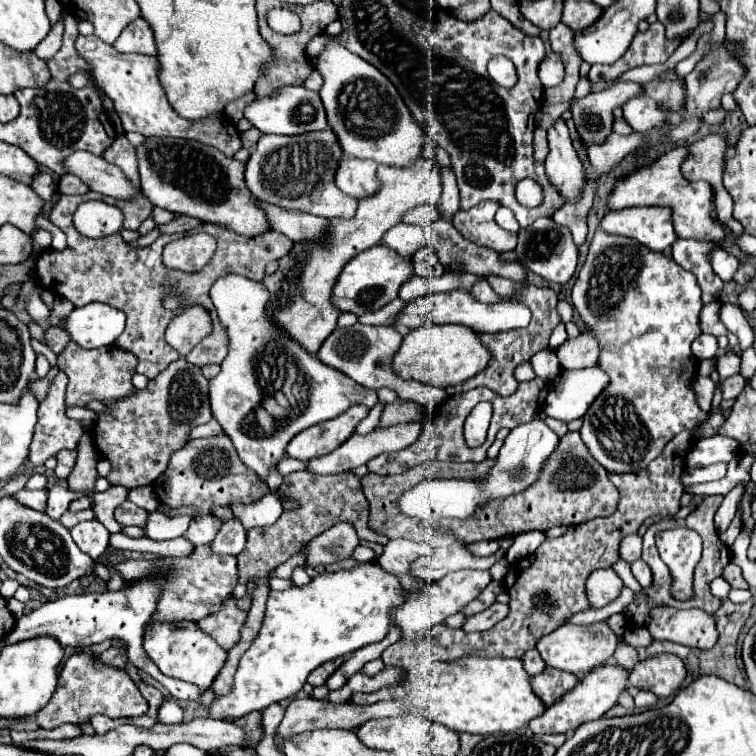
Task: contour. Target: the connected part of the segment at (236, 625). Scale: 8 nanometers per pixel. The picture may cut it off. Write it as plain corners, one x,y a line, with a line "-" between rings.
232,596
230,602
226,602
226,606
222,606
218,614
204,618
200,624
202,624
202,632
212,636
224,650
230,650
240,638
240,628
244,620
246,620
246,612
236,608
236,598

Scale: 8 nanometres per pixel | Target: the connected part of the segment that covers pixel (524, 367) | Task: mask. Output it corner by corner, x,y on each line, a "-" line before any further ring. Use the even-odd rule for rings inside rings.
526,362
526,364
520,364
520,366
516,366
516,370
514,370
514,378
516,378
518,382
532,380
534,376
536,376
536,374
534,374
534,370
532,370
530,362

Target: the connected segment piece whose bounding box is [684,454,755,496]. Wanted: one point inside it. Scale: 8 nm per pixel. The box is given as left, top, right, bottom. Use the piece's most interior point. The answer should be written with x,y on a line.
738,473

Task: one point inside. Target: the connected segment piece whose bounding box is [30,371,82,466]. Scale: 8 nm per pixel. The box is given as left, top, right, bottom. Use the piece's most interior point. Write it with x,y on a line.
54,432

